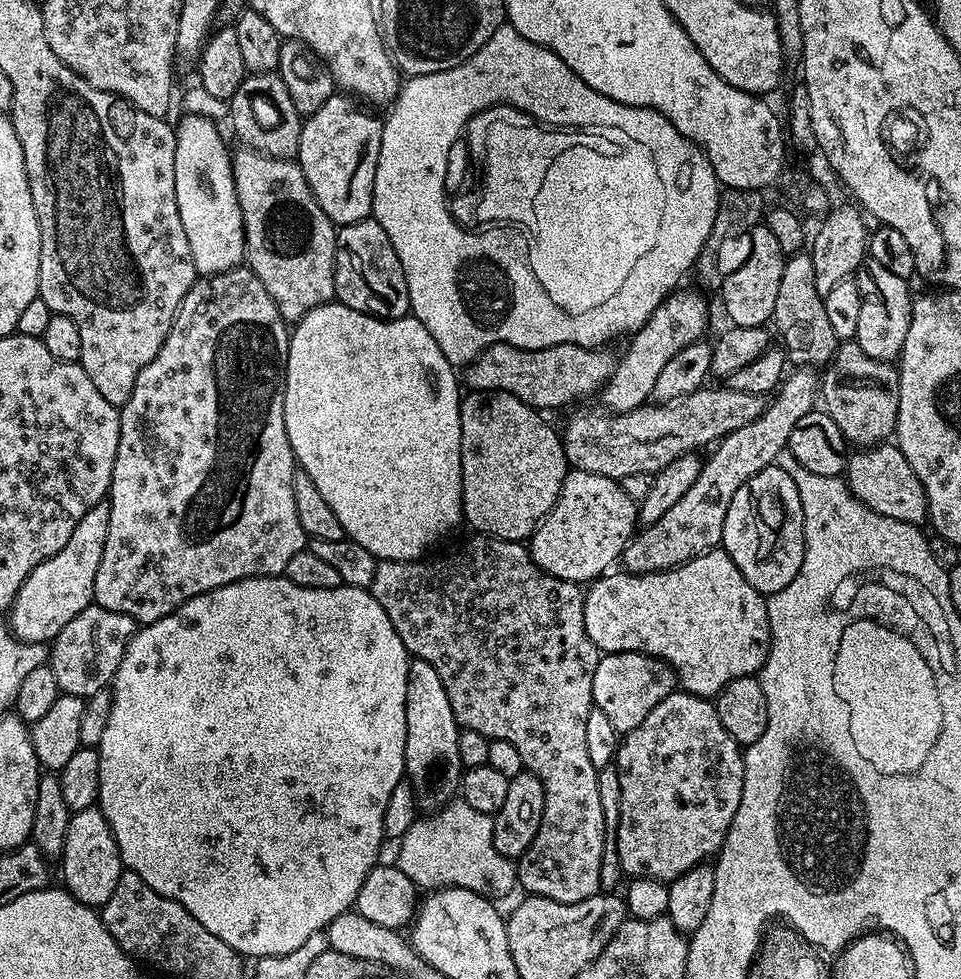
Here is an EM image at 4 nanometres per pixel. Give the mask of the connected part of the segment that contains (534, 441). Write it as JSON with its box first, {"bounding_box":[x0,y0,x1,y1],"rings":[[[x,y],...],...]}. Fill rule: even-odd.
{"bounding_box":[461,390,570,541],"rings":[[[472,390],[461,399],[463,519],[477,533],[527,541],[558,502],[570,465],[561,433],[540,416],[537,409],[505,392]]]}

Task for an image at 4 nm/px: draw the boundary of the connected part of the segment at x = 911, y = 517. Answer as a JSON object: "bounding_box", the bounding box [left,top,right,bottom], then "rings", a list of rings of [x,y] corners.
{"bounding_box":[846,442,928,526],"rings":[[[885,442],[853,451],[848,457],[846,479],[853,496],[857,496],[870,510],[886,518],[898,518],[898,522],[910,522],[917,526],[927,521],[928,499],[922,482],[918,482],[918,474],[910,470],[906,454],[902,454],[895,443]]]}

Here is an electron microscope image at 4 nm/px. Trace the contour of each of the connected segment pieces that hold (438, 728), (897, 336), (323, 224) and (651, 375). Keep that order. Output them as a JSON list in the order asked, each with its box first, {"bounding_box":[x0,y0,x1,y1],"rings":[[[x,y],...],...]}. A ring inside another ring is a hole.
[{"bounding_box":[404,659,462,814],"rings":[[[413,659],[408,665],[406,682],[404,775],[425,813],[431,814],[443,808],[459,793],[462,779],[462,765],[458,758],[460,729],[454,718],[454,710],[450,710],[450,698],[446,698],[442,678],[438,678],[438,670],[434,670],[430,662]]]},{"bounding_box":[854,258,914,361],"rings":[[[871,258],[865,259],[854,279],[862,294],[862,310],[858,317],[858,334],[854,342],[862,346],[862,350],[866,350],[870,358],[895,361],[906,342],[906,330],[910,330],[914,296],[913,293],[908,293],[909,281],[898,278],[898,274],[886,270],[886,266]]]},{"bounding_box":[232,148,338,322],"rings":[[[244,148],[233,155],[232,169],[244,223],[246,264],[274,298],[281,318],[295,322],[310,310],[333,303],[338,228],[318,206],[299,163]]]},{"bounding_box":[598,291,708,414],"rings":[[[673,291],[656,307],[654,314],[641,328],[631,333],[628,349],[624,357],[616,360],[616,368],[598,393],[603,407],[615,414],[629,412],[649,403],[654,382],[658,382],[658,374],[666,367],[666,362],[678,354],[678,350],[686,350],[694,342],[705,339],[704,331],[708,328],[708,304],[696,292]]]}]

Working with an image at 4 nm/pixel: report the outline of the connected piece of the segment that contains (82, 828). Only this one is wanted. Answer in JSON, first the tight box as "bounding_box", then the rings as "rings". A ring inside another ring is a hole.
{"bounding_box":[62,806,122,910],"rings":[[[93,806],[69,815],[62,863],[64,863],[62,884],[66,891],[74,898],[78,898],[78,902],[89,904],[97,910],[103,908],[106,898],[114,894],[114,886],[118,886],[122,865],[118,846],[114,842],[114,834],[106,818],[100,813],[99,807]]]}

